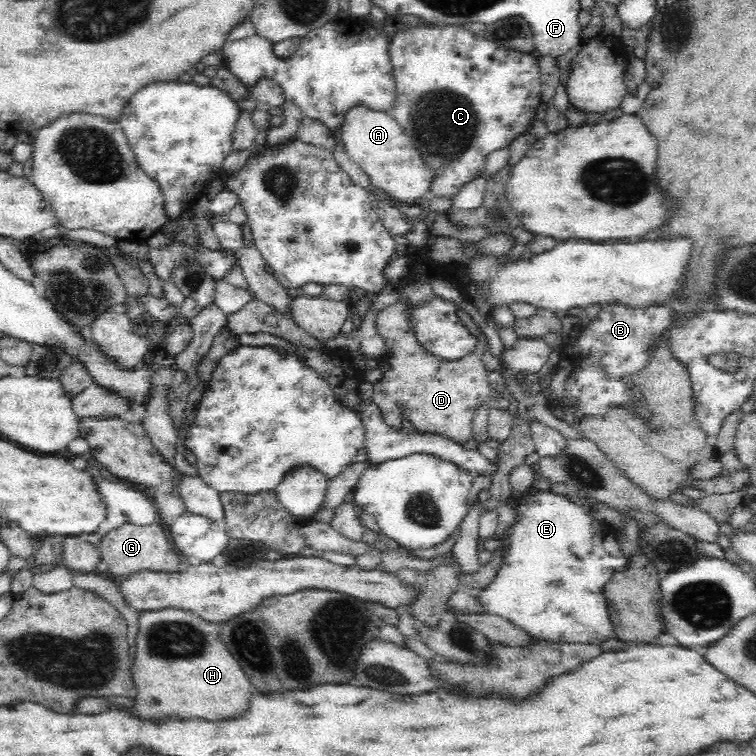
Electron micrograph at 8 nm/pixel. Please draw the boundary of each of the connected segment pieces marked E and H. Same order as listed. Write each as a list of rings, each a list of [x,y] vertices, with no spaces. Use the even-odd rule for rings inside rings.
[[[533,485],[523,491],[511,490],[509,496],[510,506],[514,510],[516,517],[514,522],[506,528],[506,532],[500,538],[500,548],[502,548],[502,564],[498,568],[496,577],[486,588],[480,589],[479,599],[480,604],[486,613],[498,615],[510,621],[514,626],[521,628],[525,633],[528,633],[534,640],[546,639],[556,642],[581,642],[581,643],[596,643],[602,644],[605,640],[613,638],[613,624],[610,620],[610,615],[607,609],[608,603],[604,594],[604,585],[608,579],[616,571],[622,570],[628,564],[628,558],[624,556],[624,552],[620,550],[617,540],[615,539],[613,530],[604,524],[600,524],[598,519],[595,519],[590,513],[586,512],[582,505],[571,502],[568,497],[552,493],[549,489],[541,489],[538,485]]]
[[[183,610],[140,613],[130,672],[137,691],[134,712],[142,718],[162,718],[164,714],[212,720],[236,718],[248,708],[252,696],[248,675],[222,644],[219,626]],[[194,706],[202,710],[196,712]]]

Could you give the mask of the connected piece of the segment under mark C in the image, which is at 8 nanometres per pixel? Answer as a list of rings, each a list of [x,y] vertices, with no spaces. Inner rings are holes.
[[[436,24],[434,27],[416,26],[416,28],[400,30],[400,32],[396,32],[396,36],[389,42],[389,56],[395,78],[395,101],[392,108],[390,108],[390,114],[400,123],[403,133],[411,139],[413,146],[424,161],[424,166],[427,166],[433,172],[429,186],[430,192],[434,194],[433,196],[450,198],[452,200],[464,185],[476,180],[476,178],[480,178],[485,169],[488,155],[495,150],[507,147],[509,144],[512,144],[515,138],[528,132],[530,123],[535,119],[536,110],[543,102],[541,97],[539,58],[536,58],[531,53],[521,53],[520,51],[500,47],[498,44],[490,42],[490,40],[484,40],[482,32],[480,34],[472,34],[470,30],[464,30],[464,26],[446,24],[440,26]]]

